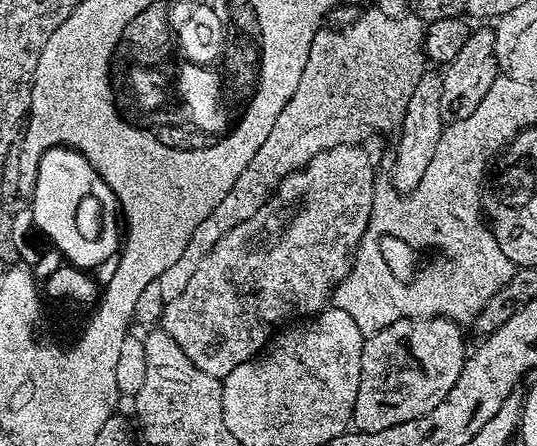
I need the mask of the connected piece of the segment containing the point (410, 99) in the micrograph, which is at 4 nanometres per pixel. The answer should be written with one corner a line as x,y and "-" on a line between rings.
426,72
409,89
406,97
406,106
402,109
400,121
400,132
402,137
398,140
398,145
394,148
394,165
390,168
389,183
394,185
397,192
409,194
420,186
420,178
432,166
432,158
436,158
438,143
444,131
444,121
440,108
441,75

